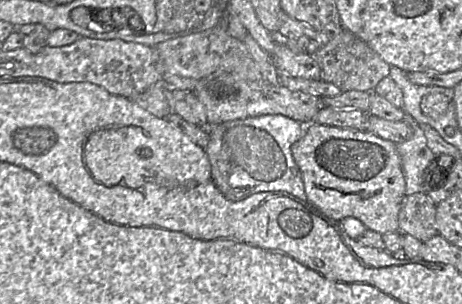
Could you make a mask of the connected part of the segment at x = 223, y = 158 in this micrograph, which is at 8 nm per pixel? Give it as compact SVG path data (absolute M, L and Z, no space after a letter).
M280 114L248 117L209 126L206 154L214 184L232 201L267 191L287 192L305 201L302 175L291 150L291 146L302 137L305 126Z

